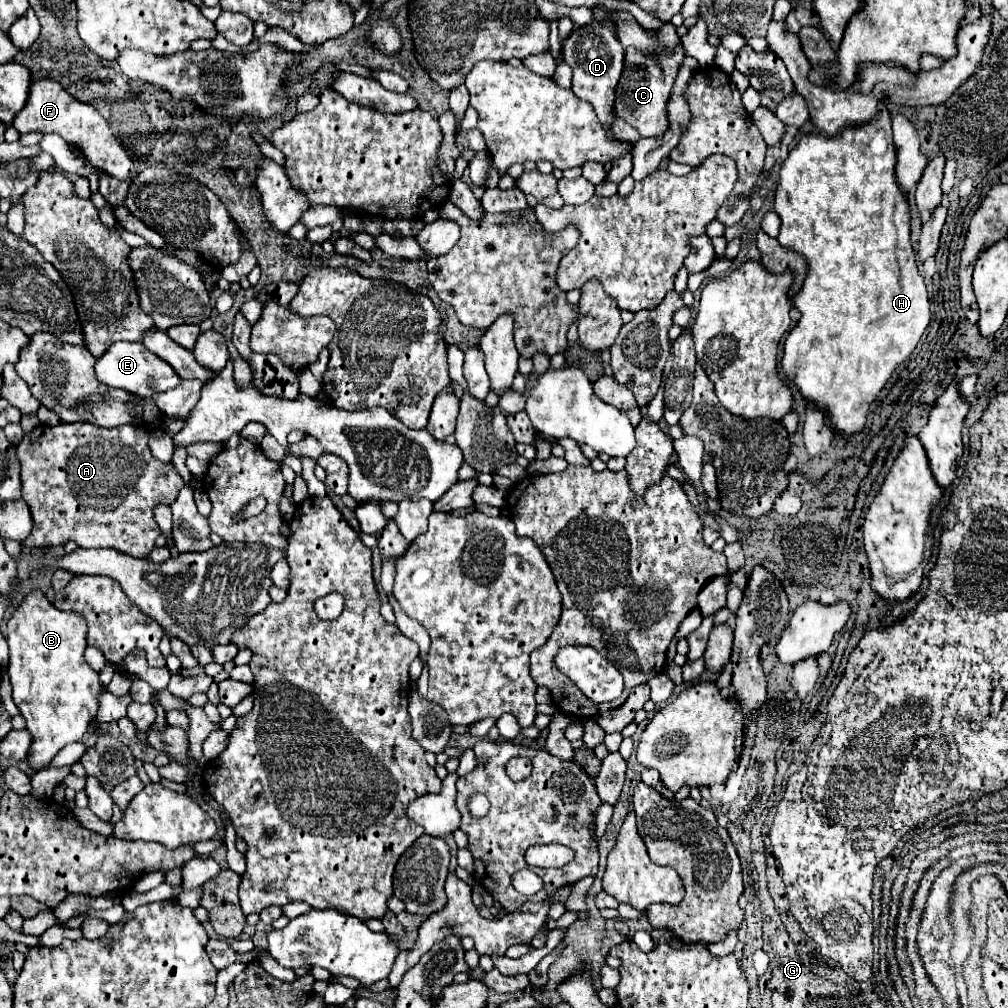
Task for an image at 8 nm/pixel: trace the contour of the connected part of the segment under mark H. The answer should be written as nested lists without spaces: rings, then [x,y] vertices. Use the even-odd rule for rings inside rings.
[[[882,114],[882,118],[876,118],[868,124],[862,126],[848,126],[836,136],[822,136],[818,132],[806,134],[800,138],[800,142],[790,150],[788,158],[780,166],[780,180],[776,186],[776,196],[774,196],[774,212],[780,216],[782,226],[778,234],[778,242],[784,248],[800,252],[808,260],[808,276],[804,280],[802,290],[794,296],[794,306],[800,310],[800,320],[796,326],[790,330],[786,342],[784,342],[784,358],[782,358],[782,370],[784,374],[796,384],[800,394],[814,404],[818,404],[822,410],[826,410],[832,416],[832,424],[840,434],[852,436],[862,432],[866,424],[866,416],[870,410],[870,404],[876,400],[888,378],[892,376],[894,368],[902,364],[916,348],[920,336],[924,334],[928,322],[930,322],[930,304],[928,304],[928,294],[926,294],[926,284],[924,278],[918,272],[916,266],[916,254],[910,242],[910,206],[906,200],[906,192],[900,188],[896,180],[896,148],[892,142],[892,122],[888,114]]]

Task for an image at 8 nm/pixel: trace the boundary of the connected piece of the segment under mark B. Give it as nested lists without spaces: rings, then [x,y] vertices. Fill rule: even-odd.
[[[32,590],[18,608],[12,610],[12,616],[8,620],[6,640],[10,646],[10,662],[8,662],[8,676],[14,688],[14,702],[20,708],[20,714],[26,718],[28,732],[34,736],[34,742],[28,752],[30,766],[40,770],[48,768],[50,760],[56,756],[60,748],[64,748],[70,742],[80,742],[84,732],[88,730],[88,724],[96,716],[98,710],[98,694],[102,690],[102,684],[98,680],[98,672],[94,672],[86,660],[86,620],[78,612],[64,612],[58,610],[42,590]]]

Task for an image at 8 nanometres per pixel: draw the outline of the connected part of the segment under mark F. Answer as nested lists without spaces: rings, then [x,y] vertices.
[[[34,80],[28,96],[28,104],[24,110],[16,114],[12,126],[20,134],[28,132],[42,132],[42,134],[60,134],[70,146],[78,148],[94,166],[106,170],[108,174],[116,176],[118,180],[132,180],[134,178],[134,162],[112,134],[108,122],[98,114],[96,108],[76,100],[70,96],[58,82],[54,80]]]

